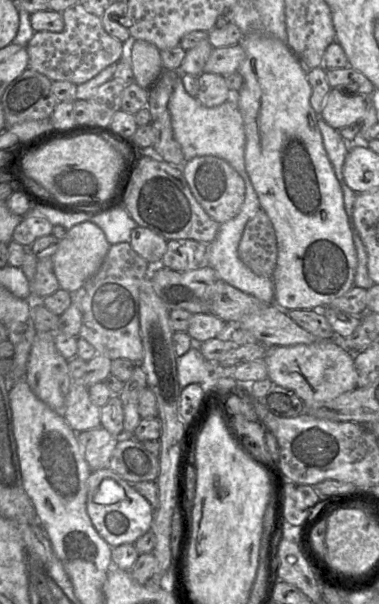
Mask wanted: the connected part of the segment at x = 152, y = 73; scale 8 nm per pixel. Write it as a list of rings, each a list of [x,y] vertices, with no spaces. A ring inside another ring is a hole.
[[[135,40],[130,51],[130,65],[135,82],[144,89],[150,89],[164,71],[160,50],[143,40]]]

